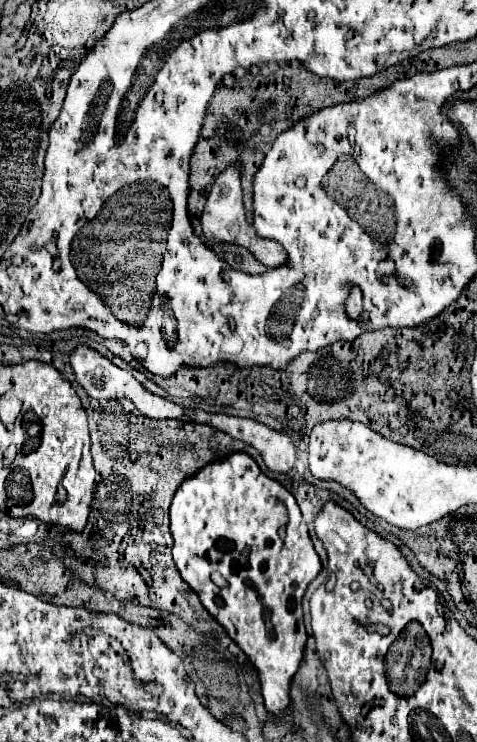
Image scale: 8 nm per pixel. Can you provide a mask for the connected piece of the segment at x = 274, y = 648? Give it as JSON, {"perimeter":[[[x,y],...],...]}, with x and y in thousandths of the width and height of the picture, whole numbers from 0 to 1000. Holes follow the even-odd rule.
{"perimeter":[[[493,611],[438,624],[409,640],[396,640],[363,670],[354,699],[367,729],[363,756],[379,778],[417,799],[434,823],[472,845],[480,858],[518,880],[543,904],[560,956],[577,964],[593,961],[606,953],[606,920],[627,899],[644,861],[631,807],[644,788],[673,770],[673,753],[656,737],[618,670],[589,651],[564,646],[530,616]],[[447,770],[468,772],[480,788],[455,791],[442,783]]]}

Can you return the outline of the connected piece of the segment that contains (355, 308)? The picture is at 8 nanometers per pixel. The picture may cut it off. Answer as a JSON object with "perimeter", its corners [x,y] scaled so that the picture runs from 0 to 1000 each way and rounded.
{"perimeter":[[[740,392],[736,395],[736,400],[732,400],[732,406],[727,406],[727,422],[736,425],[736,427],[753,427],[753,422],[757,422],[757,392]]]}

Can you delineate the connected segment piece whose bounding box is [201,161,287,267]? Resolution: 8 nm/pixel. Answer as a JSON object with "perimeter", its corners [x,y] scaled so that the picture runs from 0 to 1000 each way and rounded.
{"perimeter":[[[501,217],[472,225],[463,230],[463,236],[451,241],[447,255],[442,255],[438,265],[434,265],[430,282],[421,287],[421,306],[426,306],[426,317],[438,325],[493,327],[493,330],[518,333],[522,338],[535,341],[535,346],[556,360],[585,360],[585,357],[593,357],[593,352],[602,352],[602,341],[593,338],[593,333],[585,333],[585,327],[543,322],[535,309],[514,298],[514,282],[509,282],[509,271],[505,271],[505,220]]]}

